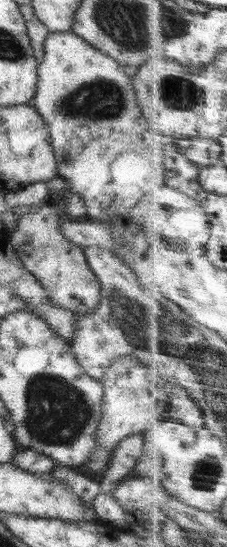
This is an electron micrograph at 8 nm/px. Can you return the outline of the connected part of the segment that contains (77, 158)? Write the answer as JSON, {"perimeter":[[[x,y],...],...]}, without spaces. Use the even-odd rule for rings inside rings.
{"perimeter":[[[73,31],[49,32],[43,52],[43,58],[38,61],[36,91],[29,104],[47,123],[58,176],[67,180],[82,197],[86,215],[103,222],[113,216],[125,215],[147,191],[167,186],[163,146],[167,146],[168,139],[161,130],[153,132],[147,128],[132,85],[134,69],[119,64]]]}

